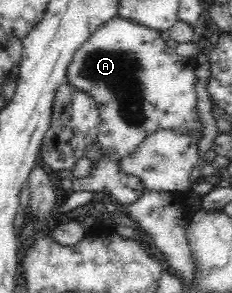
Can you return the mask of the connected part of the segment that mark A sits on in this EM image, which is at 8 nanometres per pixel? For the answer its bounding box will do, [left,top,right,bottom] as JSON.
[65,16,203,162]

